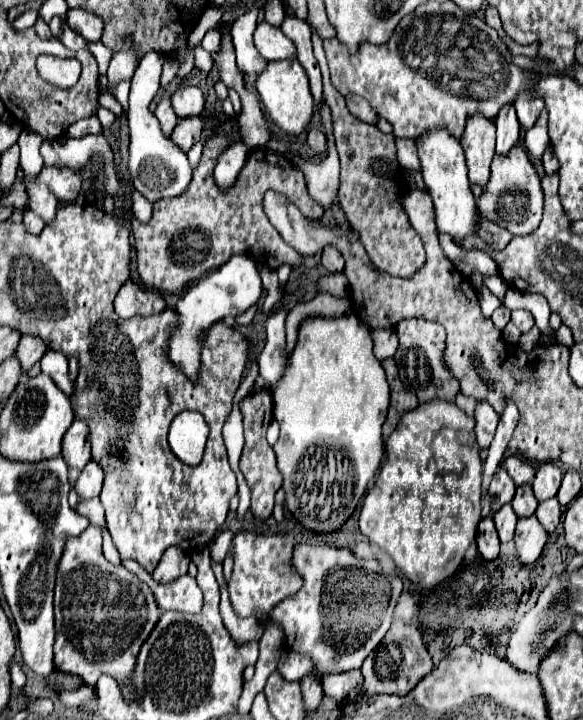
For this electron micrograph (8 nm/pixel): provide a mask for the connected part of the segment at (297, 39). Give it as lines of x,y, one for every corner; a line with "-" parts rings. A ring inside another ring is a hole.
286,18
284,24
280,26
280,30
294,42
298,54
298,62
304,66
308,78
310,78
310,88
312,88
312,96
314,102
318,104
322,100
322,78
320,78
320,68
318,62
312,54
312,42
310,42
310,26
298,18

